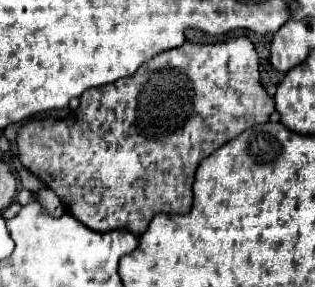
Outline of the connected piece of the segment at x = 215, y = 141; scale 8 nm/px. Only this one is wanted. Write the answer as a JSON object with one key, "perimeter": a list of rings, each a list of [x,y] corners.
{"perimeter":[[[237,37],[237,39],[229,39],[223,43],[211,43],[211,45],[183,43],[181,47],[159,53],[157,57],[153,57],[151,61],[141,65],[141,69],[137,69],[137,73],[133,77],[125,77],[125,79],[119,79],[115,83],[85,91],[81,95],[79,109],[71,117],[59,119],[59,121],[55,121],[55,119],[29,121],[17,133],[17,147],[19,147],[21,163],[33,175],[37,175],[49,189],[53,189],[57,193],[57,197],[61,199],[67,213],[73,215],[79,223],[87,225],[93,231],[127,229],[135,237],[141,237],[145,233],[145,229],[149,227],[151,217],[155,217],[157,213],[181,213],[181,215],[189,213],[191,203],[193,203],[193,181],[195,181],[195,171],[197,171],[199,163],[205,157],[209,157],[215,149],[219,149],[221,145],[225,145],[227,141],[231,141],[233,137],[243,133],[245,129],[249,129],[257,123],[269,121],[269,115],[273,111],[275,111],[275,101],[273,101],[273,97],[267,95],[267,91],[259,83],[259,59],[257,59],[257,53],[253,49],[253,43],[247,37]]]}

